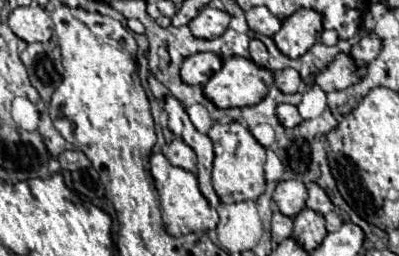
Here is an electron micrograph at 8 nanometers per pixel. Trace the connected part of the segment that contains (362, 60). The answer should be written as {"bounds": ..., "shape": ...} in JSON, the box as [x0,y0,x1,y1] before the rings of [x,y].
{"bounds":[350,32,382,66],"shape":[[[370,32],[362,36],[362,40],[356,46],[352,46],[350,54],[352,58],[356,58],[358,66],[368,66],[380,54],[380,50],[382,50],[382,40],[378,38],[376,32]]]}

